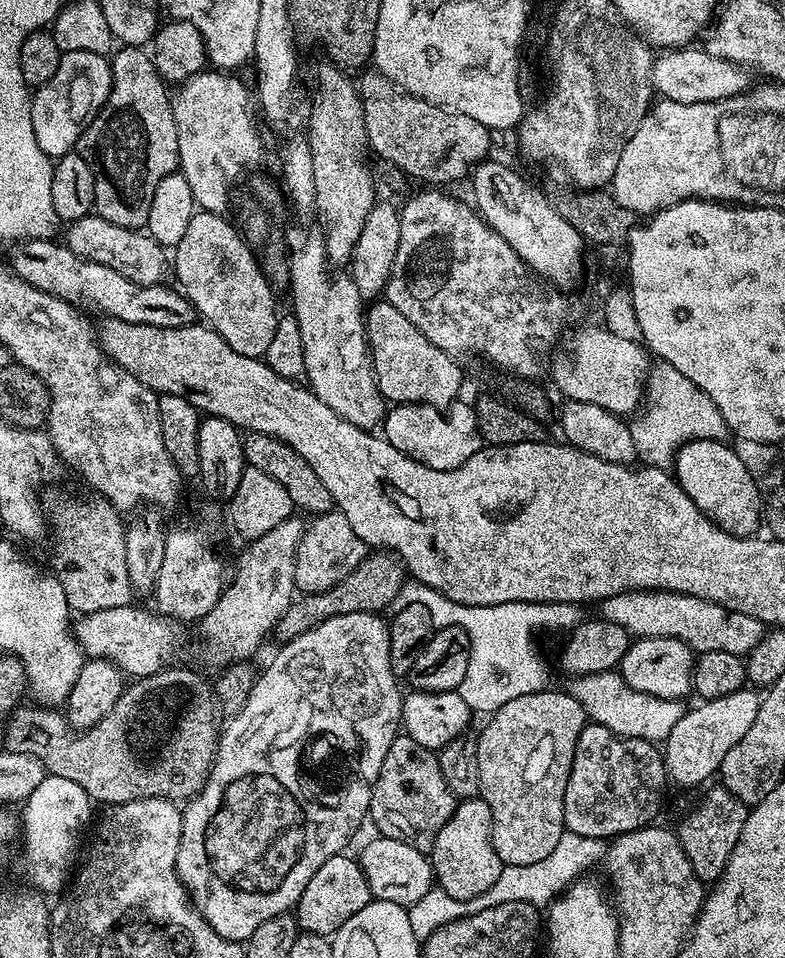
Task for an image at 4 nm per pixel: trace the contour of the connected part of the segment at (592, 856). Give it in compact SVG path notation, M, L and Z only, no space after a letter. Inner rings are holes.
M566 830L562 838L558 838L558 846L554 846L553 852L546 854L542 862L530 862L530 866L503 865L498 874L498 882L494 882L494 886L490 886L486 894L478 894L478 898L455 900L450 898L450 894L446 894L446 890L438 886L432 887L426 894L422 894L422 898L418 898L418 902L407 908L410 927L414 929L416 937L423 942L430 938L430 934L434 934L434 930L460 920L463 916L478 914L478 910L498 906L502 902L526 902L533 904L538 910L547 909L548 905L583 873L580 872L583 868L588 868L594 863L598 864L603 859L605 851L604 840L579 836Z

